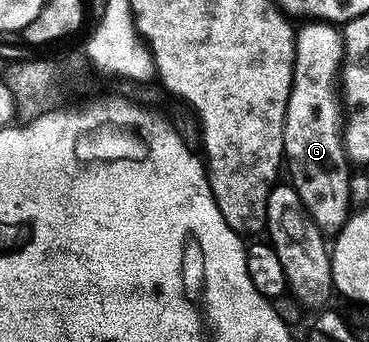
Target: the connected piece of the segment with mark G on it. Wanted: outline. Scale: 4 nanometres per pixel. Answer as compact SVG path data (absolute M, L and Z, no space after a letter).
M306 22L297 29L294 38L294 73L288 94L284 118L284 160L290 164L292 186L300 194L308 214L323 233L334 234L346 223L352 209L349 202L349 180L352 173L342 147L344 114L340 112L340 94L336 83L342 64L342 34L335 25L325 22Z

